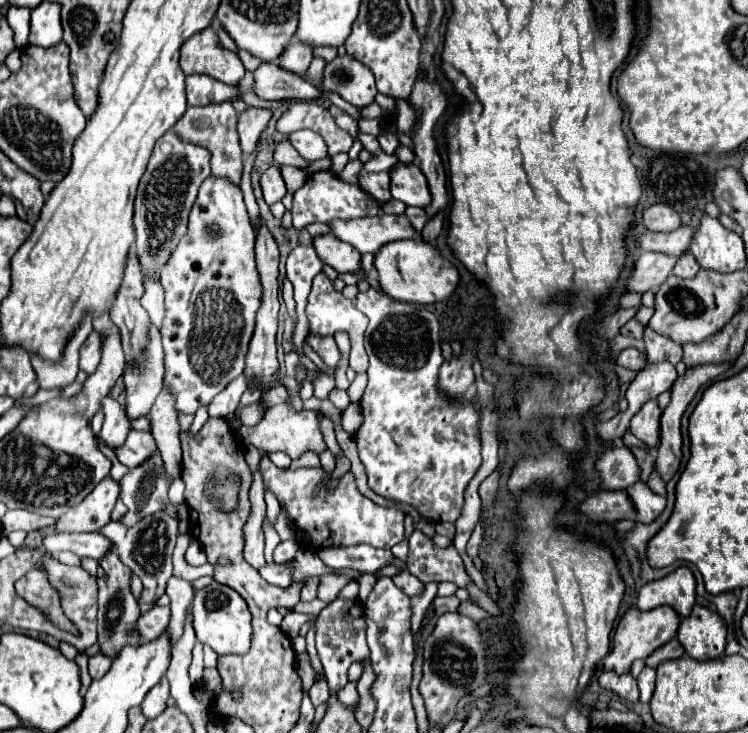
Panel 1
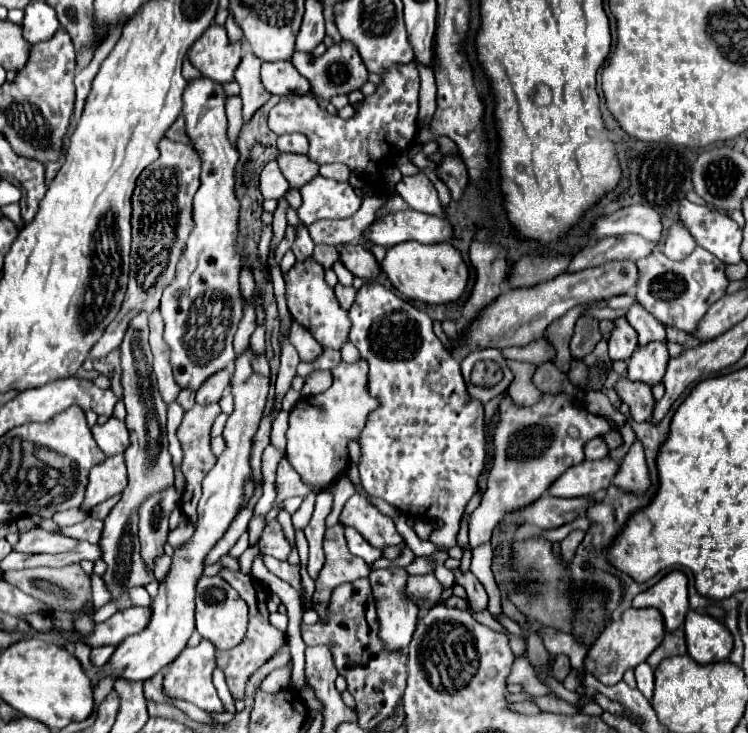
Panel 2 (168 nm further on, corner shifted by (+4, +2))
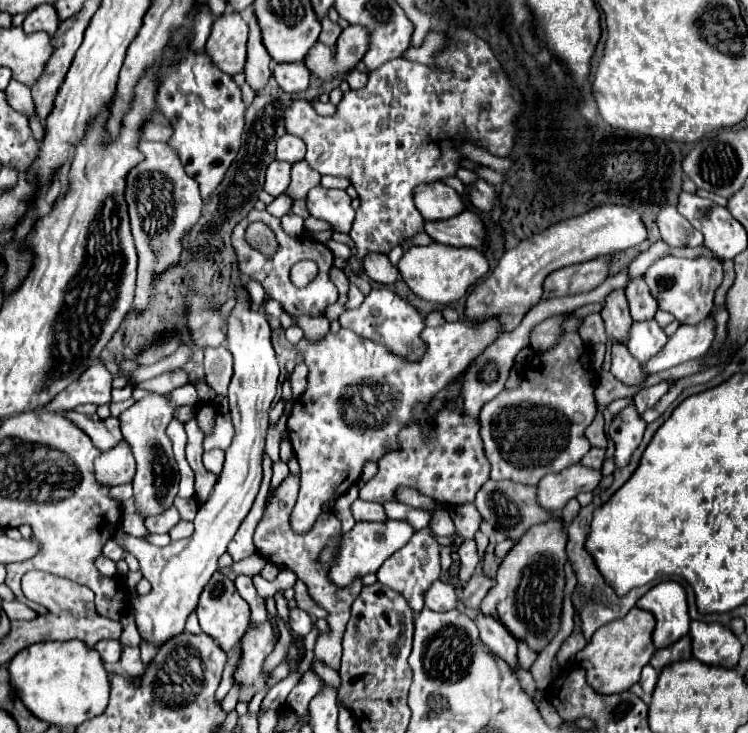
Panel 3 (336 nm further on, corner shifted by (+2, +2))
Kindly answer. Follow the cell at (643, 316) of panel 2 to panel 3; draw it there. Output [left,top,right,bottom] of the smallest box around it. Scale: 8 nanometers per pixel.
[626,278,658,322]

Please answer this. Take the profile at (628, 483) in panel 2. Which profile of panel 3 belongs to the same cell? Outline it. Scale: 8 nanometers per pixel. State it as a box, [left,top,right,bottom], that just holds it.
[610,404,646,468]

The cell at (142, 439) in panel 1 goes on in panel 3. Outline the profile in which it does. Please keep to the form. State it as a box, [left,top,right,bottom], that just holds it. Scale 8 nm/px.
[66,412,122,452]

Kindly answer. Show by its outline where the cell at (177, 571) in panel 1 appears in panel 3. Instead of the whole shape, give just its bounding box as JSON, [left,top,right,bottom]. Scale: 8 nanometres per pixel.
[170,520,194,540]

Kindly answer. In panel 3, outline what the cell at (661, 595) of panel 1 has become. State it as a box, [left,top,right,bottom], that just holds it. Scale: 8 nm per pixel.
[636,580,690,648]

